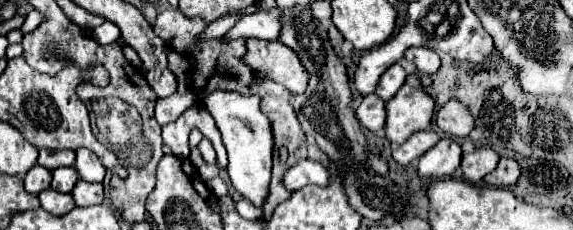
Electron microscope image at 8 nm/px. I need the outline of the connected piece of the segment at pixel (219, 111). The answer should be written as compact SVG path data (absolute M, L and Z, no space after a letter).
M211 93L203 97L205 109L217 121L217 127L223 135L223 143L229 155L227 173L231 177L237 193L263 209L271 180L271 151L273 151L273 135L267 117L259 111L259 97L243 97L239 93Z

